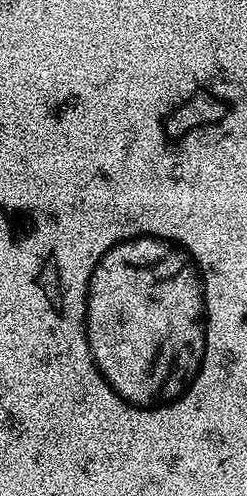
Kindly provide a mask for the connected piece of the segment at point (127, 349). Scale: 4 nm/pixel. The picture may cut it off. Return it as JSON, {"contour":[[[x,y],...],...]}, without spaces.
{"contour":[[[136,236],[134,240],[120,240],[112,246],[97,262],[87,287],[87,341],[91,347],[91,356],[99,373],[109,382],[109,386],[119,397],[120,401],[138,404],[140,408],[150,408],[170,402],[177,396],[183,395],[193,377],[199,371],[199,363],[203,360],[207,325],[203,310],[203,281],[195,267],[194,260],[182,248],[166,241],[158,240],[155,236]]]}

